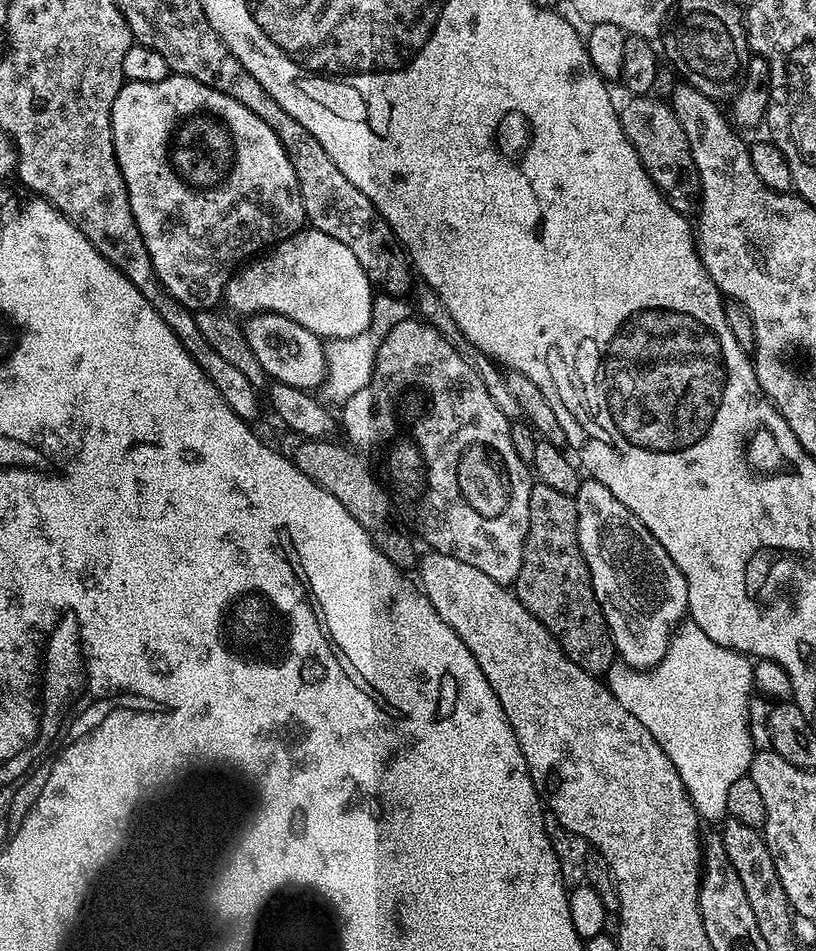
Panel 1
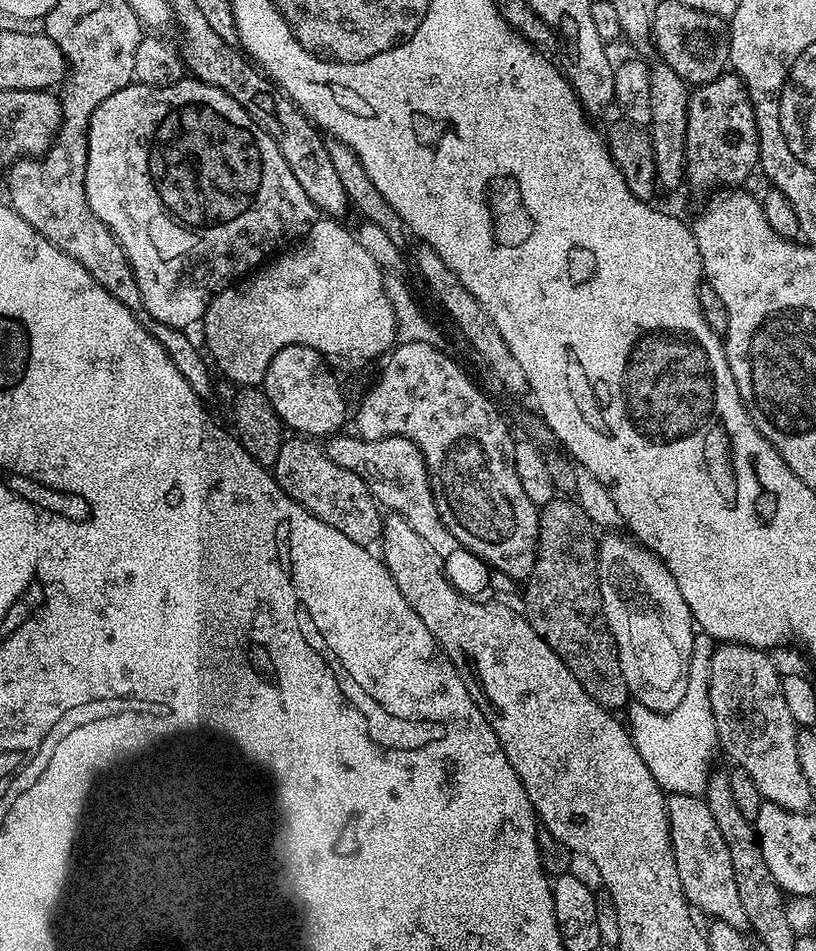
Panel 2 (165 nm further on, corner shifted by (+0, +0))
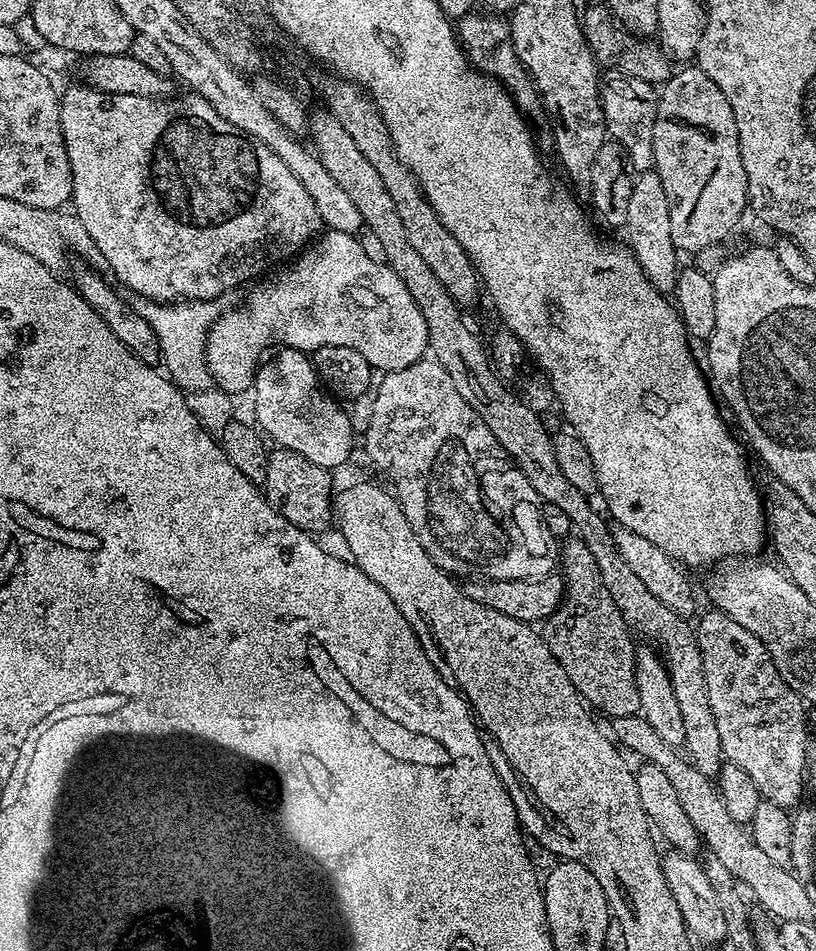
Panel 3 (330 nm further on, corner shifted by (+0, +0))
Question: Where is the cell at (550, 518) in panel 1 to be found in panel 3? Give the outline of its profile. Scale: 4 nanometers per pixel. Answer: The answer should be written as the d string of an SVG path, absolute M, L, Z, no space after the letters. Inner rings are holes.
M586 584L586 590L576 588L578 586L574 586L574 590L566 590L557 611L542 624L542 635L550 654L554 654L562 670L566 670L566 678L570 678L581 700L591 705L597 713L605 712L608 718L639 713L636 681L638 648L632 645L634 636L628 623L622 618L618 606L614 606L614 598L610 598L606 586L598 584L598 596L592 584Z

